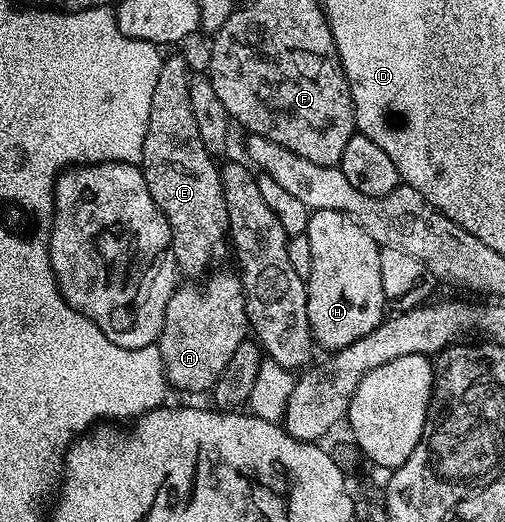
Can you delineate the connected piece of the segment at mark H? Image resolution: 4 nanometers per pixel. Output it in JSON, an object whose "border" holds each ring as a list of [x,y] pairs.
{"border":[[[333,209],[310,212],[306,235],[312,250],[312,273],[306,279],[308,323],[314,342],[332,353],[365,337],[385,318],[380,246],[357,221]]]}

